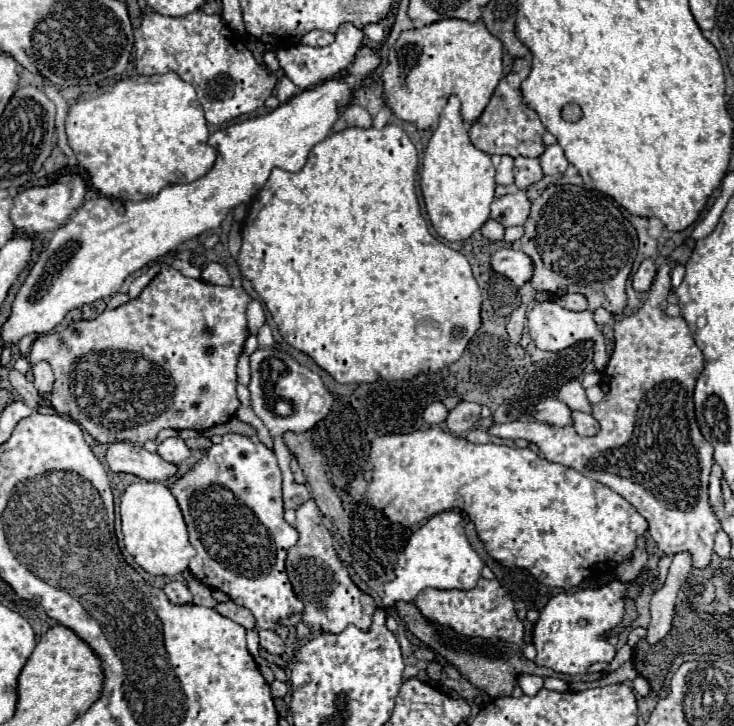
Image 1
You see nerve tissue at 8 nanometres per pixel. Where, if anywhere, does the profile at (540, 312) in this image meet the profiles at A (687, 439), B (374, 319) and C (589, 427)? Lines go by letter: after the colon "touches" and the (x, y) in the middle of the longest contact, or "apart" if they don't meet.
A: touches (606, 365)
B: apart
C: apart

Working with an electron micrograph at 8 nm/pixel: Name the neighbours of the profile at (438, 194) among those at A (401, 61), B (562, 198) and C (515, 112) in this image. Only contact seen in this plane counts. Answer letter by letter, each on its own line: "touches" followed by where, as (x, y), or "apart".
A: touches (443, 108)
B: apart
C: touches (473, 143)

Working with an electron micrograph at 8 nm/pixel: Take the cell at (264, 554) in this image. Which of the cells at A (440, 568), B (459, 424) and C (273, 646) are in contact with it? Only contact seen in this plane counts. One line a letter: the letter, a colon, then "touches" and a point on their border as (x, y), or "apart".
A: apart
B: apart
C: touches (265, 628)

